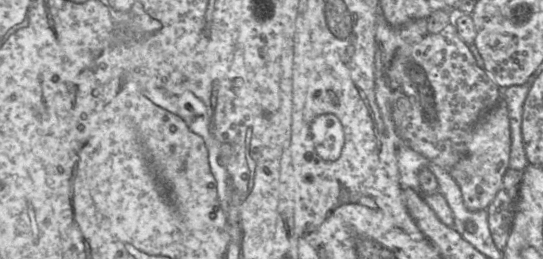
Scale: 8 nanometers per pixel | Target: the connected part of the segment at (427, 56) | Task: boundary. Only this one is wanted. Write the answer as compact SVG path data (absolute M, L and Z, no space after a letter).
M454 23L440 33L426 34L416 44L400 47L387 70L387 85L391 118L398 137L448 172L465 155L475 124L501 99L501 89L487 71L477 65L469 45L460 38Z

